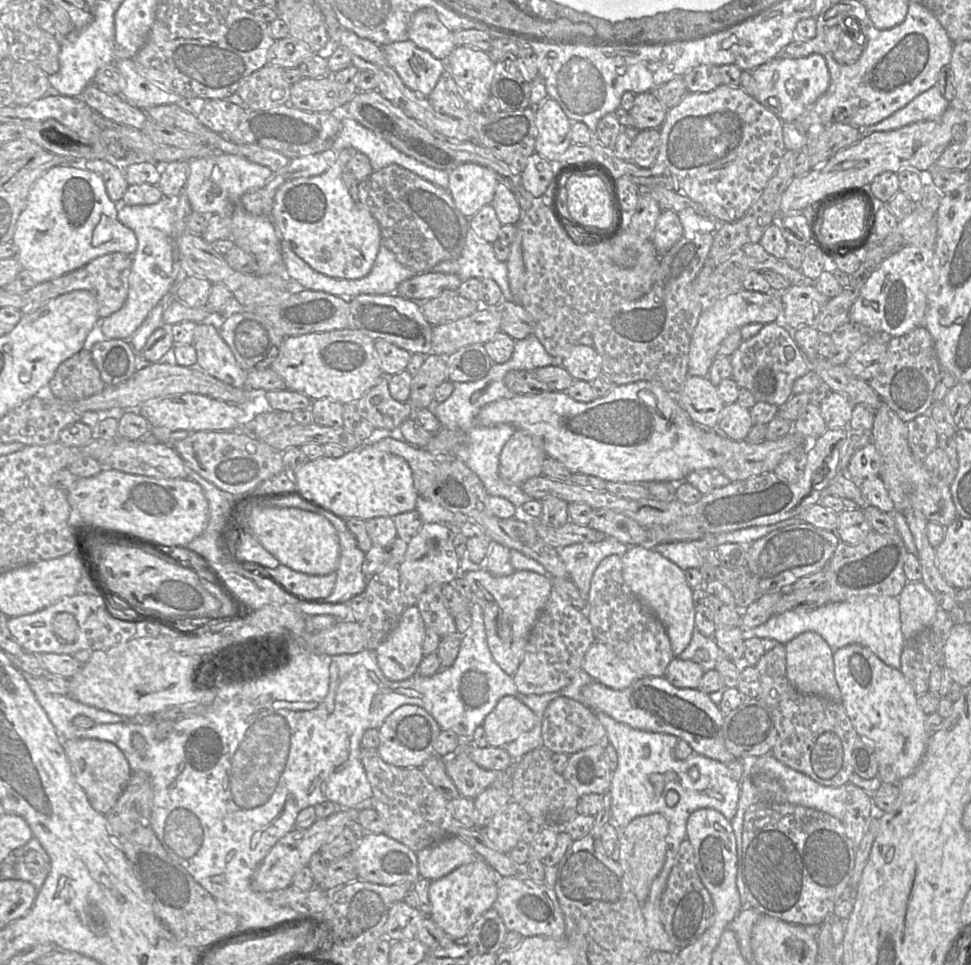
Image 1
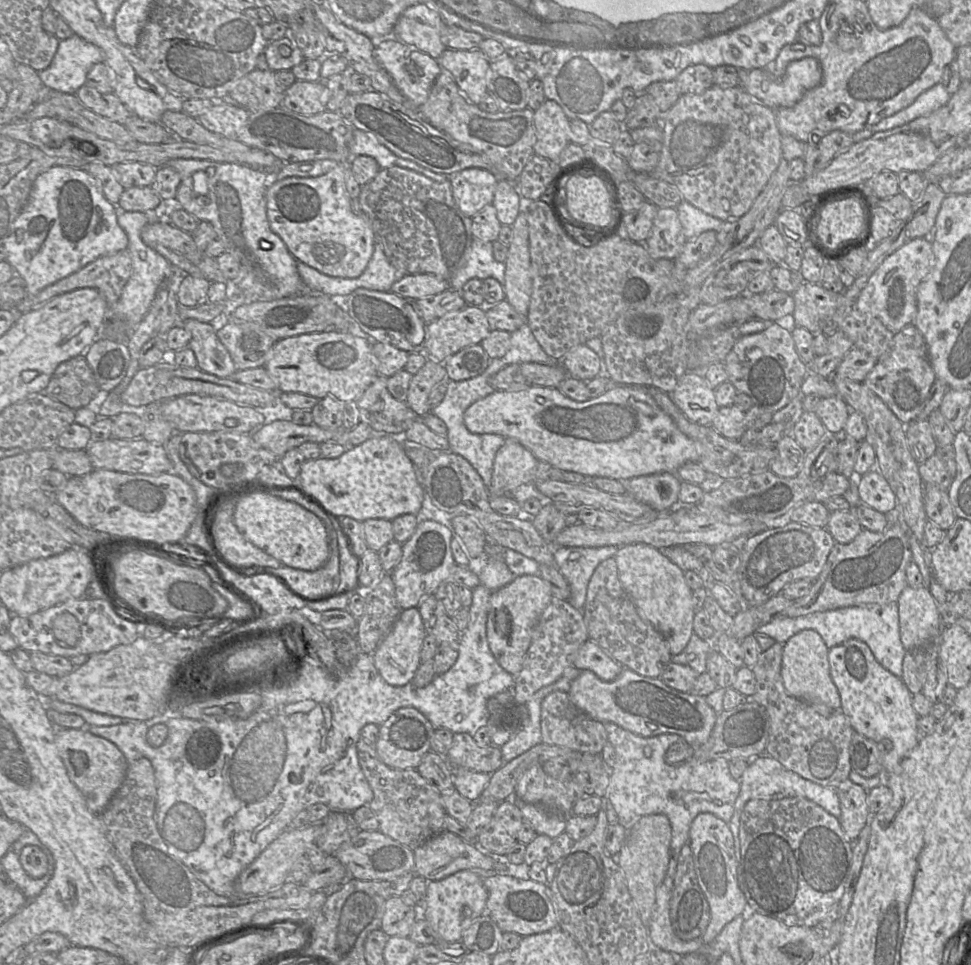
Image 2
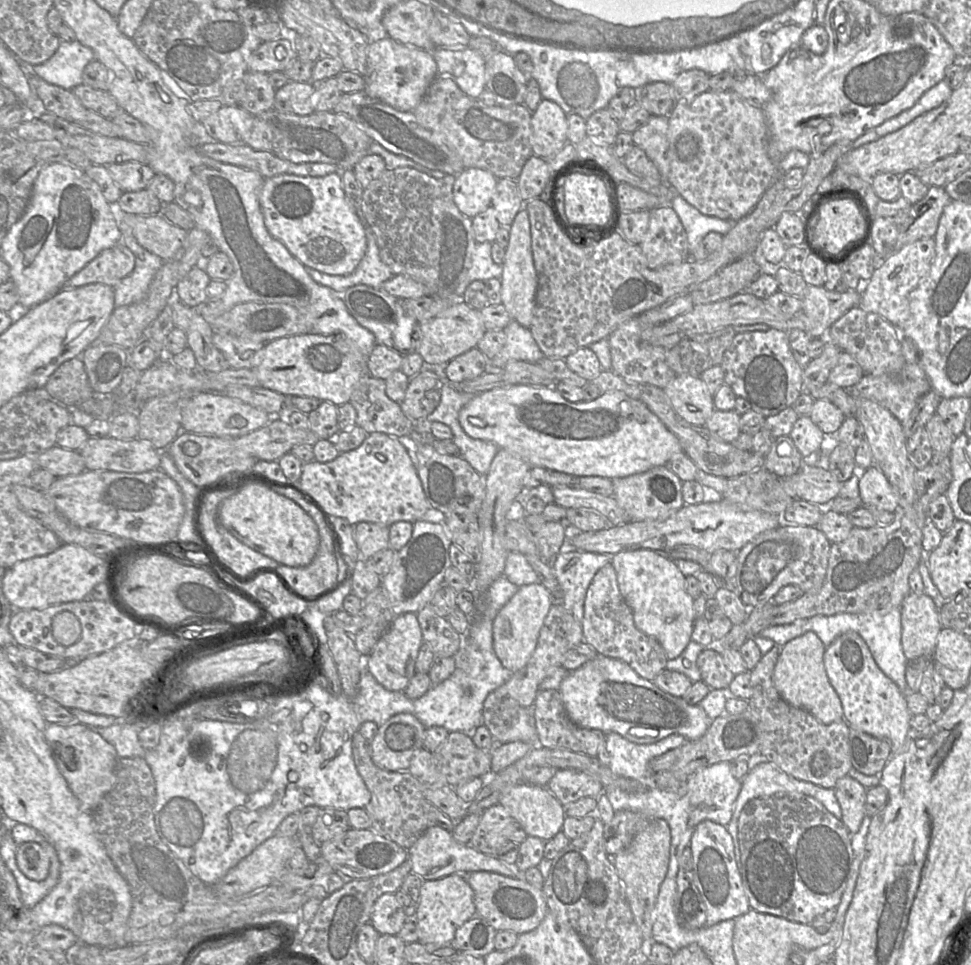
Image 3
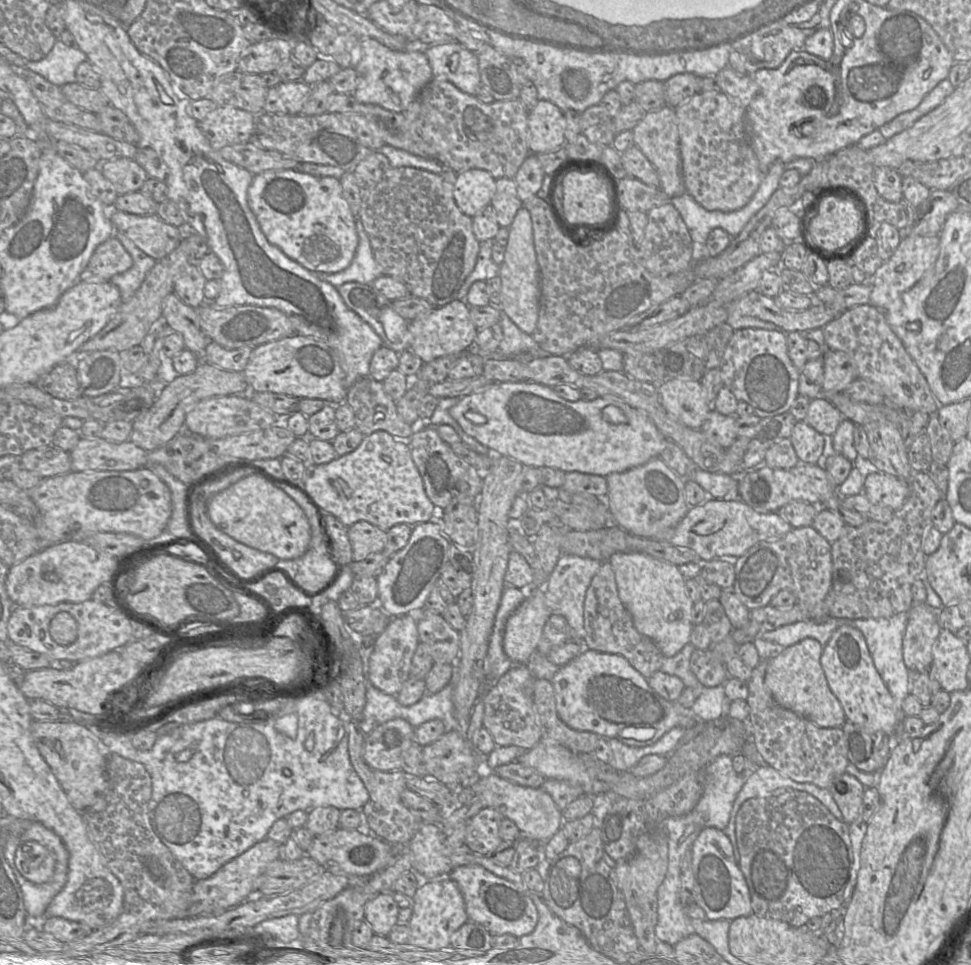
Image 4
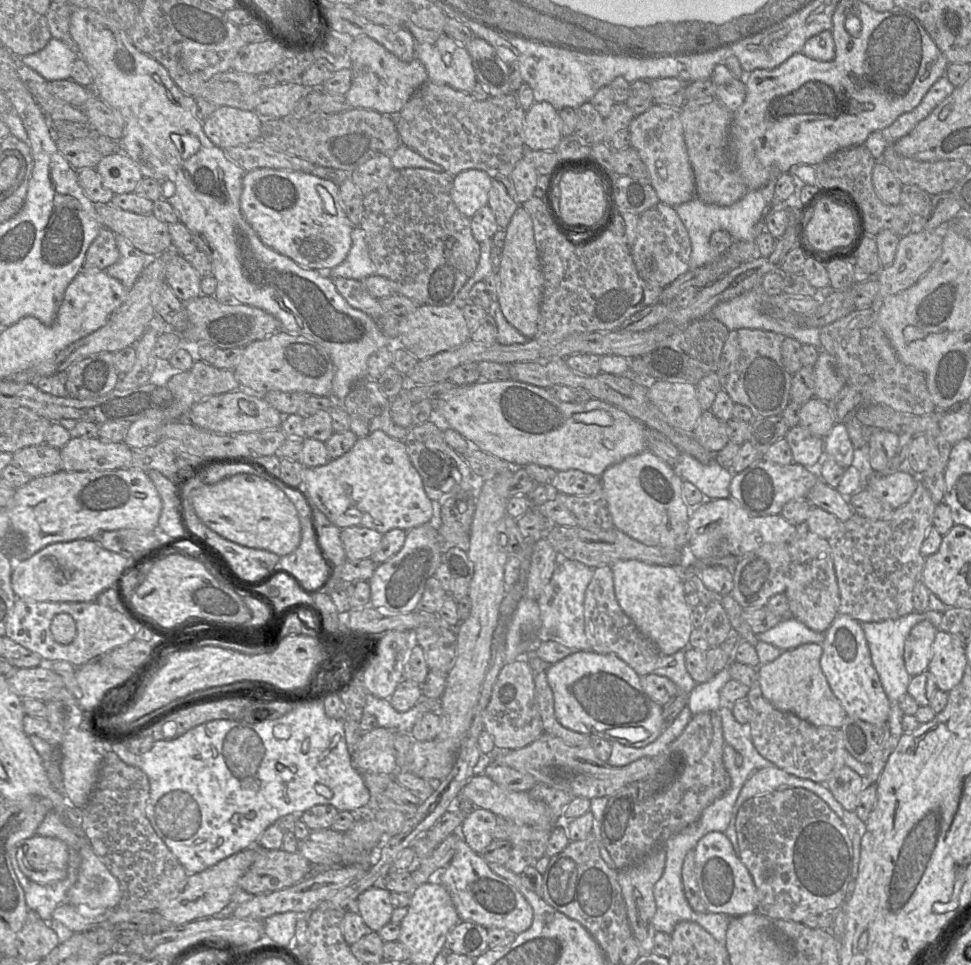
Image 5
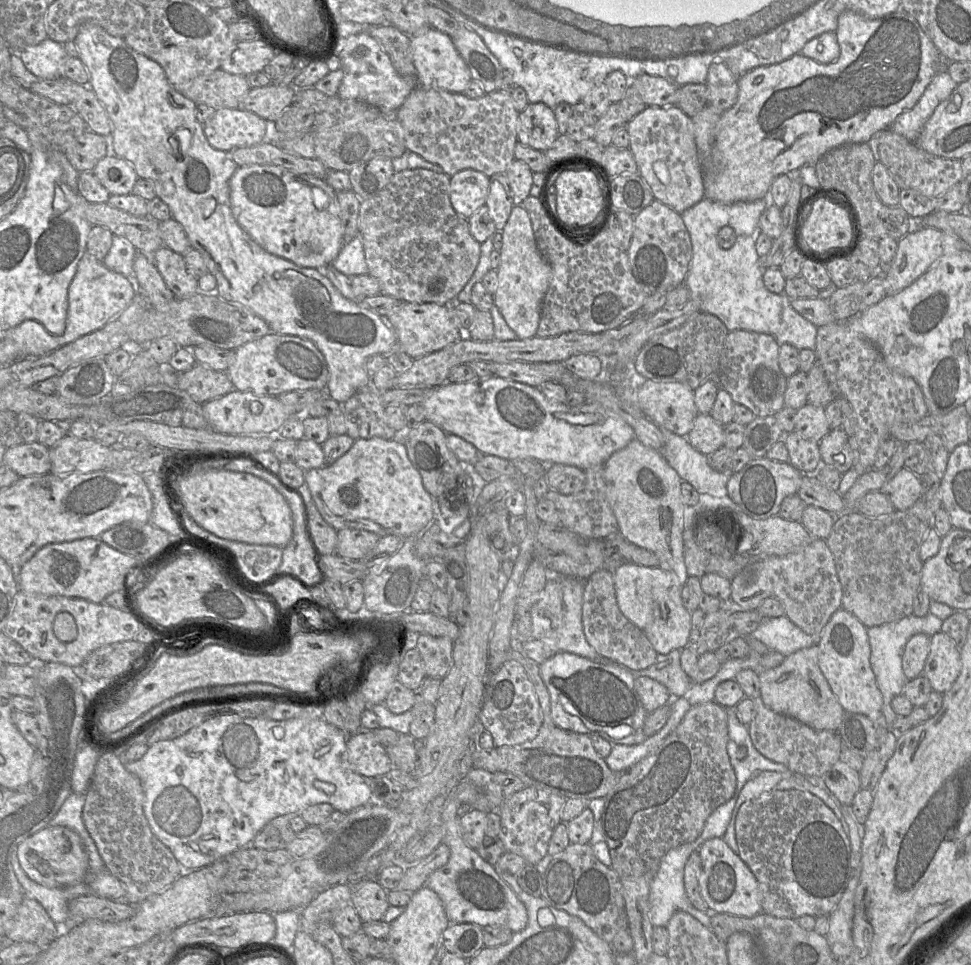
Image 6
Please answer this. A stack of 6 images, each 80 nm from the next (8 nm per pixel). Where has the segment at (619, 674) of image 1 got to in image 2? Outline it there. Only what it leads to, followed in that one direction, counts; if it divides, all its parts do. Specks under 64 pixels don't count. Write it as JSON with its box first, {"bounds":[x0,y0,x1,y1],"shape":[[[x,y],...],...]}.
{"bounds":[573,639,623,682],"shape":[[[590,639],[584,642],[575,653],[573,666],[579,670],[590,670],[606,682],[616,679],[623,669],[622,665]]]}

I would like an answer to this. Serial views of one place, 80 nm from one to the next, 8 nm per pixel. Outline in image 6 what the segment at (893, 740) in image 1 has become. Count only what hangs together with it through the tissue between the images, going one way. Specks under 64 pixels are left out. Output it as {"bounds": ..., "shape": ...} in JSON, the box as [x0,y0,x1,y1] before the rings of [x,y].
{"bounds":[817,608,883,715],"shape":[[[840,608],[824,627],[817,645],[818,666],[842,708],[863,715],[880,712],[883,698],[870,666],[867,628],[850,612]]]}

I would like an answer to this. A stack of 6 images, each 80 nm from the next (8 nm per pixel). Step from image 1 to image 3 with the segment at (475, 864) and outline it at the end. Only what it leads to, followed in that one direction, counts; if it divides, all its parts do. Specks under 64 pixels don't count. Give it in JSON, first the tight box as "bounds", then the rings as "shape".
{"bounds":[416,873,476,944],"shape":[[[455,873],[440,879],[424,881],[416,903],[418,942],[451,944],[456,930],[476,915],[474,891],[463,874]]]}

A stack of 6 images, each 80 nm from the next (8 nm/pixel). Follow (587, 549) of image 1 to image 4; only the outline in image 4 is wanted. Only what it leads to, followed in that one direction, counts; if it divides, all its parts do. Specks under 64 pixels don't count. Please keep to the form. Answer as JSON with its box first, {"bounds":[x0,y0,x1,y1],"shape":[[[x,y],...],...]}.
{"bounds":[544,553,602,642],"shape":[[[562,553],[544,586],[546,606],[551,613],[565,617],[573,631],[573,640],[583,642],[585,637],[583,616],[585,595],[602,563],[598,560]]]}

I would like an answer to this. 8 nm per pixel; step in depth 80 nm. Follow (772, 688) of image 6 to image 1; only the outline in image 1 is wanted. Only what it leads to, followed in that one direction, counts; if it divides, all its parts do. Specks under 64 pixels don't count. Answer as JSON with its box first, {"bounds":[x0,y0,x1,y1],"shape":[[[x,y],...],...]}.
{"bounds":[785,631,841,702],"shape":[[[806,631],[799,634],[785,644],[785,650],[786,675],[798,692],[841,702],[841,692],[834,675],[834,651],[818,633]]]}

